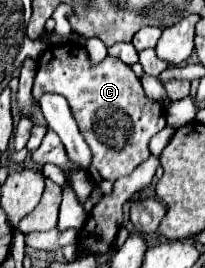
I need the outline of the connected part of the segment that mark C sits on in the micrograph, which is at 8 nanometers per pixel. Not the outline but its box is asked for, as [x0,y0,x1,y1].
[34,42,166,194]

